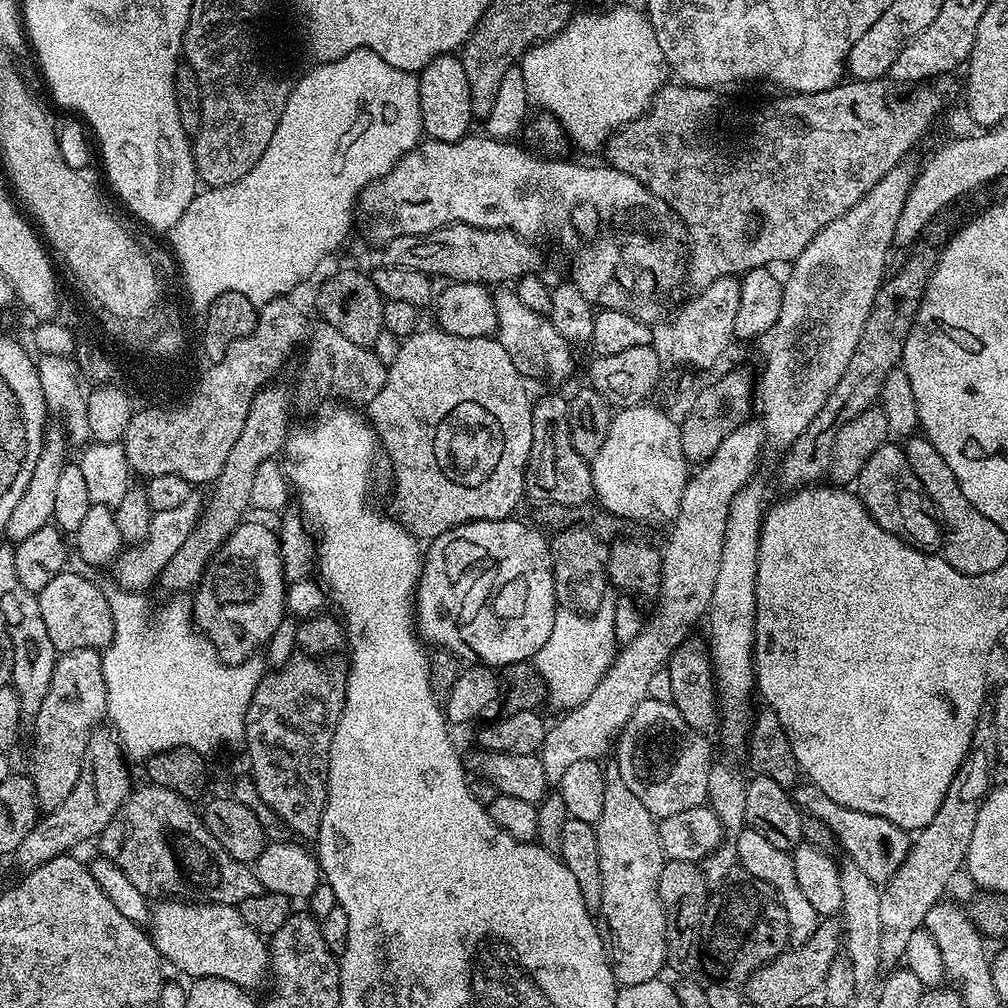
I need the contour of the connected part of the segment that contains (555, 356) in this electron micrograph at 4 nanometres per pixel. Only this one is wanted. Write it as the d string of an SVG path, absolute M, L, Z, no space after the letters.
M512 290L502 293L501 296L497 295L495 302L495 335L500 345L510 354L520 375L525 378L537 376L540 380L553 380L556 384L570 379L576 368L576 360L572 357L574 348L566 338L562 338L551 319L547 315L530 310Z

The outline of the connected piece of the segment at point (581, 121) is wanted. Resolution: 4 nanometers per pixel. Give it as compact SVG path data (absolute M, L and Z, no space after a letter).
M639 7L636 8L612 8L609 12L584 12L572 17L568 25L564 27L556 36L549 36L546 40L541 40L532 45L518 61L518 67L522 78L526 82L529 101L533 105L541 104L543 111L547 115L559 120L560 127L580 148L596 148L605 143L608 137L618 128L623 128L626 124L631 124L647 113L651 103L656 99L656 93L665 87L670 80L670 69L666 58L662 54L662 46L658 46L658 38L654 34L652 24L648 21L647 15Z

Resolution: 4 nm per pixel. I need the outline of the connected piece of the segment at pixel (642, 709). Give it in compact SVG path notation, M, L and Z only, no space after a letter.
M646 699L630 714L630 722L626 722L615 741L615 775L630 786L630 791L654 817L699 808L708 799L710 770L714 763L708 739L705 733L691 728L672 703Z

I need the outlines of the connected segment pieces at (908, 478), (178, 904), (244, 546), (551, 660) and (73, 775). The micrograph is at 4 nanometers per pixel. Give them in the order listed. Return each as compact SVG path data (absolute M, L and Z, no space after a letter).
M889 442L878 446L878 450L866 458L866 466L862 466L854 488L882 530L921 550L936 550L943 545L946 533L942 517L936 510L936 504L928 497L918 474L914 474L914 466L910 466L907 451L901 445L899 448L895 442Z
M168 900L151 909L150 935L156 951L165 961L168 960L180 972L185 972L191 978L203 978L217 976L226 982L234 982L245 990L253 990L260 983L265 983L270 972L270 957L268 944L265 937L255 932L242 918L239 907L231 904L214 904L208 902L196 902L200 904L187 904L184 900Z
M242 522L212 557L206 574L200 577L192 604L194 624L216 649L216 655L226 664L240 664L253 655L256 644L264 644L280 628L286 617L286 581L280 557L280 537L264 524Z
M557 607L554 630L550 630L550 638L546 638L546 646L538 650L534 663L548 691L547 699L553 700L560 710L577 708L586 702L616 659L615 617L608 616L601 608L594 614L585 614L574 608Z
M79 648L73 652L57 655L54 678L50 678L50 690L42 698L42 706L31 721L32 724L32 785L36 791L37 805L44 812L53 812L76 789L86 768L86 757L93 743L92 731L96 723L105 719L108 710L106 682L102 678L102 655L95 648Z

